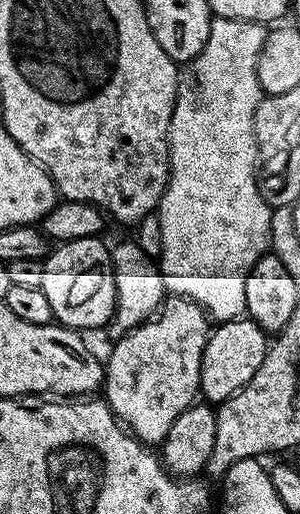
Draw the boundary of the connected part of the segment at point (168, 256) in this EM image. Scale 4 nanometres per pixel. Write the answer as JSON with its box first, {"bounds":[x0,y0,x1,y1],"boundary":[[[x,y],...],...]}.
{"bounds":[159,17,274,322],"boundary":[[[213,17],[209,23],[209,34],[207,43],[199,55],[188,62],[186,71],[180,78],[177,86],[177,102],[175,111],[171,115],[171,127],[169,128],[169,182],[165,188],[165,194],[161,196],[159,214],[161,213],[161,261],[159,257],[159,268],[163,275],[166,294],[175,297],[186,297],[188,301],[194,301],[200,309],[214,322],[236,321],[245,313],[245,296],[243,291],[247,288],[247,275],[251,267],[260,257],[270,252],[269,236],[273,233],[274,210],[266,203],[261,194],[261,188],[257,185],[259,173],[259,162],[257,160],[257,136],[255,135],[255,111],[262,99],[261,84],[259,83],[259,55],[263,51],[265,34],[267,32],[264,24],[256,21],[240,21],[239,19],[223,19]]]}

